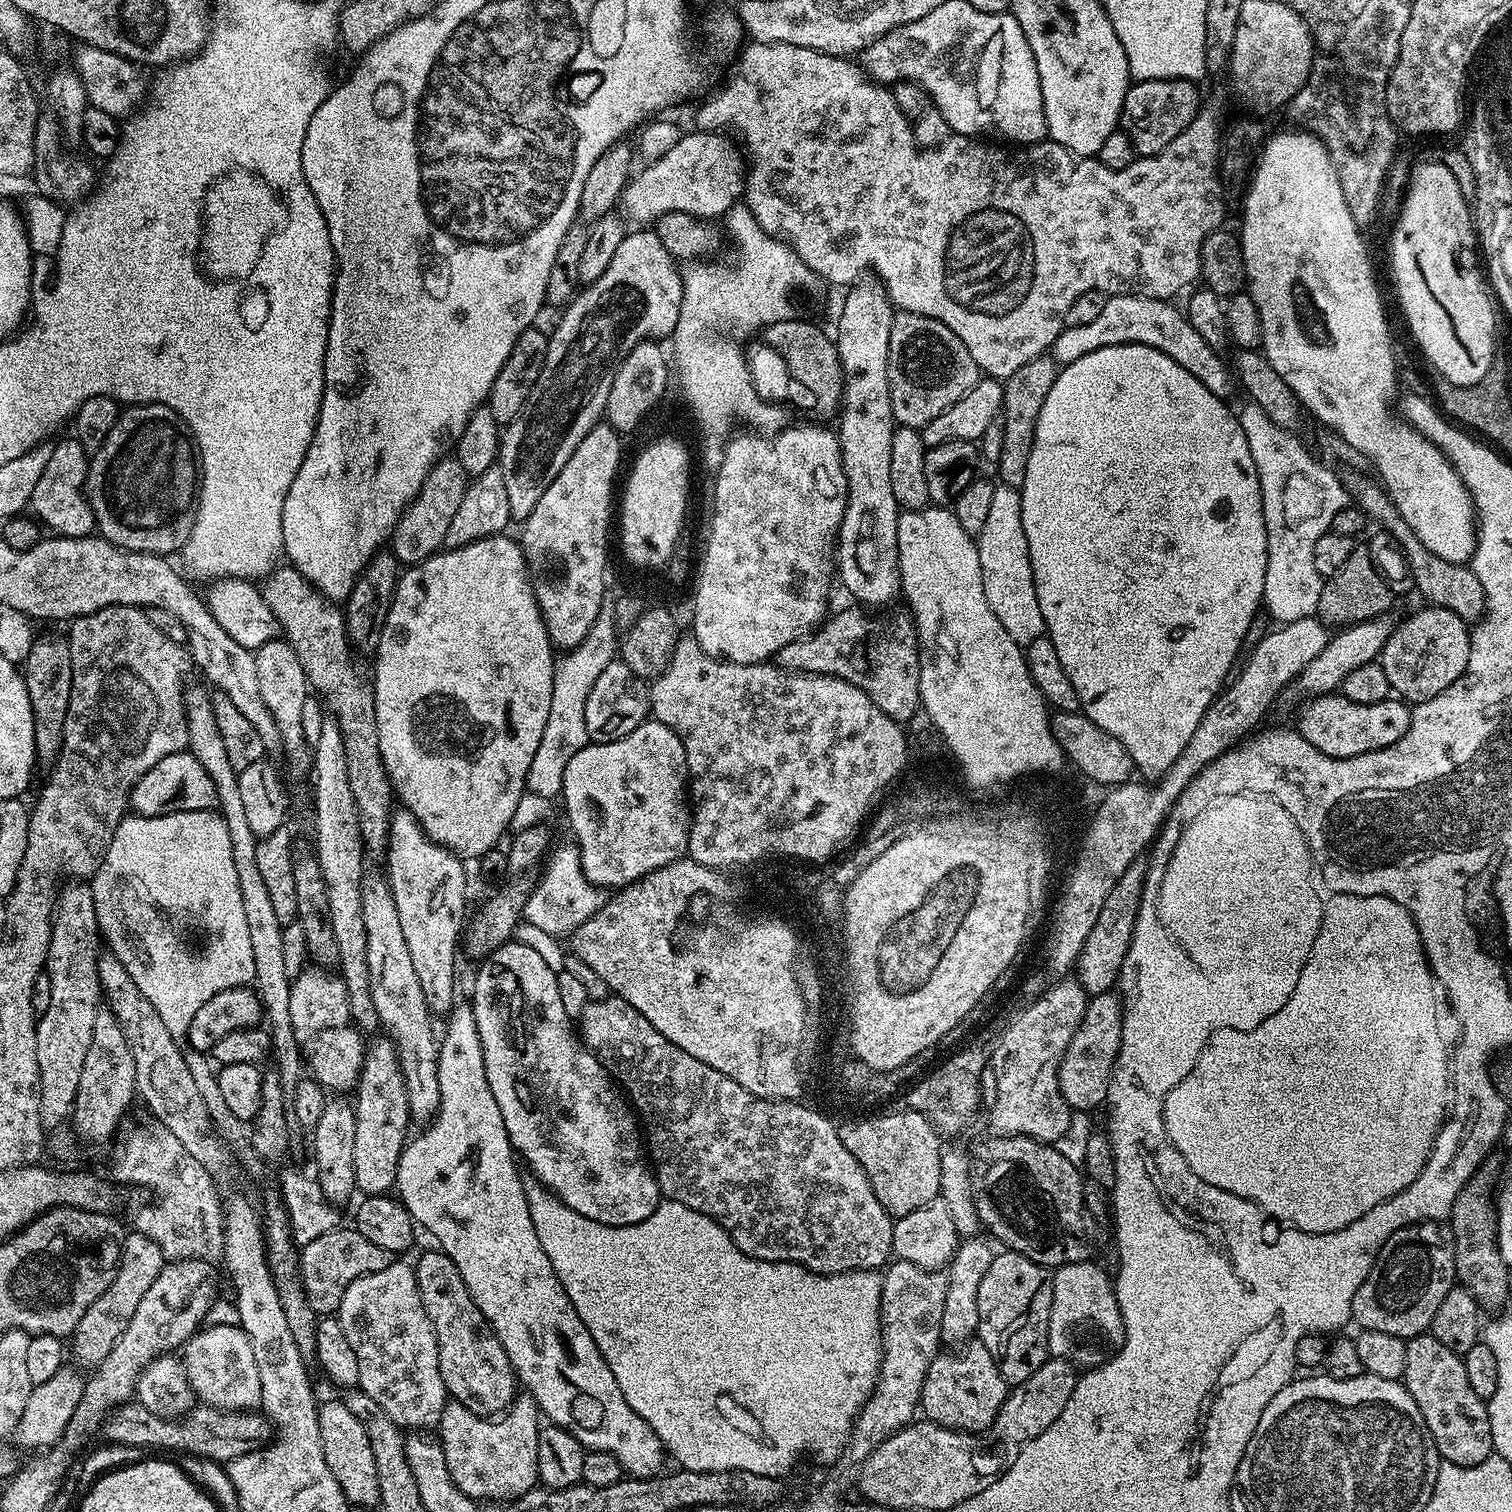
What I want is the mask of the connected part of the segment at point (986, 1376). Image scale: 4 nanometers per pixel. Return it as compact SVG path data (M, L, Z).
M973 1338L959 1350L941 1351L930 1362L920 1391L920 1408L929 1421L942 1427L981 1433L990 1428L1009 1391L1010 1385L1002 1378L990 1350L980 1339Z

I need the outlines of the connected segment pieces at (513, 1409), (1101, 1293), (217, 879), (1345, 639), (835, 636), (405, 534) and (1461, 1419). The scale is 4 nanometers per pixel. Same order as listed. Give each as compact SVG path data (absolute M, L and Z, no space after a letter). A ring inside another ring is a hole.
M528 1394L517 1395L516 1399L508 1405L506 1411L495 1418L479 1416L466 1406L455 1402L445 1404L438 1425L438 1439L446 1454L446 1466L450 1470L450 1478L454 1482L454 1486L458 1486L458 1490L462 1490L462 1494L466 1494L477 1502L512 1500L537 1487L540 1479L538 1474L538 1438L541 1427L542 1413L537 1408L535 1400Z
M1083 1260L1055 1269L1048 1331L1049 1353L1055 1359L1066 1360L1084 1370L1095 1370L1107 1364L1124 1345L1124 1319L1113 1277L1092 1263Z
M209 810L207 812L172 812L169 814L169 816L137 816L135 814L125 815L124 819L120 821L120 825L116 827L116 833L114 834L114 838L110 842L110 846L106 850L104 860L100 864L100 869L97 870L95 876L91 877L90 883L92 885L92 893L94 894L94 910L96 911L96 923L100 929L101 937L103 937L103 939L106 941L107 947L108 944L110 947L112 947L109 948L111 955L116 956L118 958L118 962L122 962L122 966L126 966L126 974L130 974L130 978L134 978L134 986L138 986L138 990L142 990L142 994L146 994L146 998L150 1002L150 1006L154 1006L154 1010L158 1010L158 1018L162 1018L162 1023L166 1025L166 1030L170 1030L170 1034L172 1036L175 1036L177 1038L183 1037L185 1033L187 1033L189 1026L191 1026L191 1024L194 1022L194 1018L196 1017L196 1015L194 1014L194 1010L192 1010L192 1006L194 1006L194 1004L192 1004L192 1000L190 1000L190 996L188 996L188 990L190 990L190 986L192 986L192 980L194 980L196 976L204 976L204 980L208 978L208 982L216 982L216 984L212 984L212 986L218 986L218 990L214 990L215 996L222 990L242 988L251 985L253 981L255 981L256 976L254 955L250 946L250 935L249 927L246 924L246 913L243 909L242 890L239 888L238 873L234 868L234 859L231 857L230 835L227 834L227 826L223 817L220 814L217 814L215 811ZM188 914L190 914L190 916L198 916L198 914L202 914L202 918L206 916L206 920L212 920L212 922L206 922L206 924L204 924L204 920L202 920L200 924L196 924L194 928L204 928L204 930L192 930L192 934L210 934L210 942L208 942L208 944L212 944L212 942L216 944L216 940L218 940L218 944L220 944L220 956L218 956L218 962L216 962L216 960L212 958L212 954L204 954L204 958L202 958L202 960L200 960L200 958L194 958L194 956L190 954L190 950L192 950L192 948L190 948L190 946L186 946L188 942L184 942L184 940L190 940L190 938L192 938L192 936L190 936L190 924L186 926L186 916L188 916ZM220 916L222 916L222 918L230 918L230 920L226 922L226 926L224 926L224 922L222 922L222 918L220 918ZM236 930L240 932L240 946L236 946L236 948L228 948L228 946L230 946L230 942L232 942L232 940L230 940L230 938L232 938L232 934L228 934L228 932L236 932ZM188 964L190 964L190 976L188 976L188 980L180 980L180 978L170 978L170 976L176 976L176 974L178 974L178 972L176 972L176 966L182 966L182 968L186 966L186 968L188 968Z
M1392 614L1375 616L1372 620L1364 620L1360 624L1350 624L1339 629L1340 632L1331 637L1328 645L1311 660L1294 681L1294 688L1304 695L1304 698L1315 698L1325 694L1332 694L1340 687L1340 683L1358 666L1366 666L1373 663L1379 657L1381 650L1386 646L1390 634L1396 629L1397 617Z
M856 606L844 608L840 613L829 615L819 628L804 637L795 640L776 653L774 660L779 667L788 669L789 672L813 672L823 676L837 676L854 686L861 688L892 720L897 722L911 722L921 711L920 702L920 642L916 638L916 625L913 624L911 615L896 616L884 632L868 632L868 620L863 616L861 609Z
M454 458L437 460L435 466L426 474L418 494L408 503L392 531L390 551L398 557L401 565L421 564L444 548L446 530L450 530L450 522L453 521L454 514L458 514L458 506L462 506L462 498L469 483L467 470Z
M1430 1334L1413 1336L1406 1343L1406 1370L1402 1383L1410 1398L1418 1402L1418 1410L1422 1410L1422 1418L1426 1418L1441 1461L1458 1466L1478 1466L1493 1455L1488 1406L1470 1387L1461 1353L1450 1350L1450 1346L1442 1346L1442 1342Z

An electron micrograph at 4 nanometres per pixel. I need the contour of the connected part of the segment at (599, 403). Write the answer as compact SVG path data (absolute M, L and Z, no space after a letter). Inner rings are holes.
M655 230L632 231L629 231L622 238L622 243L619 244L618 250L614 253L614 258L610 258L610 266L606 266L606 274L602 274L602 278L598 278L593 284L581 287L567 307L563 309L564 317L561 318L560 325L553 332L550 332L548 353L544 359L544 369L538 382L534 386L524 409L503 429L500 438L498 467L502 470L502 478L506 482L507 501L510 504L510 514L513 521L522 522L532 513L534 506L538 506L538 498L542 498L542 494L546 494L550 482L554 482L554 478L558 478L562 466L566 466L566 462L570 462L570 454L574 454L574 450L578 450L578 442L582 442L582 438L586 438L586 434L590 434L590 430L595 424L601 423L602 417L608 411L610 386L614 386L616 371L620 369L620 363L624 361L626 354L630 354L630 350L634 350L634 346L643 344L645 341L660 342L663 341L663 336L664 339L671 337L673 330L678 326L678 314L684 297L684 278L681 269L672 253L666 250L666 246L660 240L660 235Z

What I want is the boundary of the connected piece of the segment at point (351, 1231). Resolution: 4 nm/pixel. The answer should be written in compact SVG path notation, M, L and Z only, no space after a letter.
M339 1226L314 1238L303 1245L299 1253L300 1284L304 1288L306 1302L310 1302L320 1318L339 1313L342 1294L346 1294L350 1282L371 1272L386 1270L386 1266L394 1263L394 1253L382 1250L382 1246L374 1246L374 1242L362 1238L362 1234L352 1226Z

